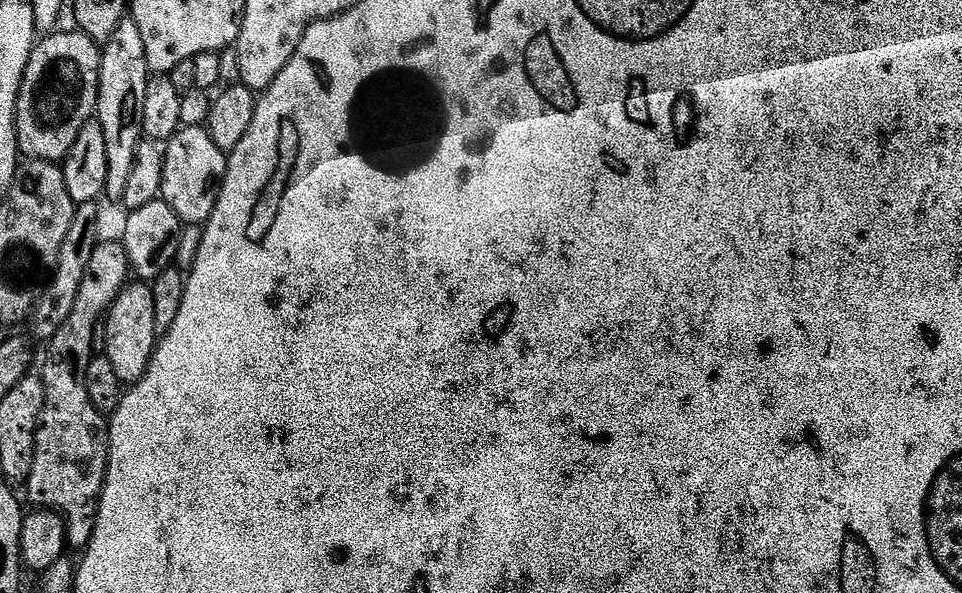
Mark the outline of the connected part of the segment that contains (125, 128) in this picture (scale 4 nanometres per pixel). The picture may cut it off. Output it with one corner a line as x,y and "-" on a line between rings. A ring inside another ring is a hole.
113,38
102,48
100,93
96,103
95,119
100,120
102,130
105,131
106,158
117,166
128,166
136,162
140,152
140,140
145,139
143,110
146,107
150,73
146,62
146,46
142,46
138,38
120,39

